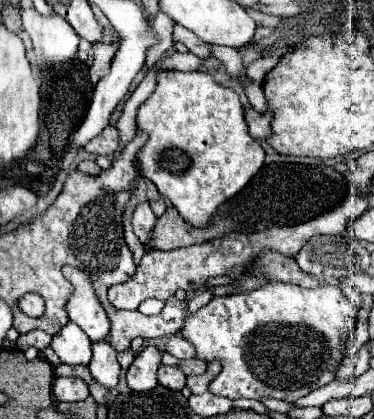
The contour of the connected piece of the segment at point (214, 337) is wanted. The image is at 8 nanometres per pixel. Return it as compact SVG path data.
M270 282L252 292L212 298L184 322L180 334L196 346L200 360L222 362L222 372L210 382L212 394L226 398L278 398L294 402L336 378L336 368L344 360L344 346L352 338L356 320L358 310L340 286L322 284L316 288L302 288L286 282Z

